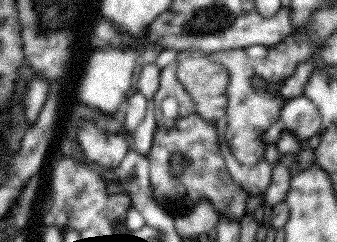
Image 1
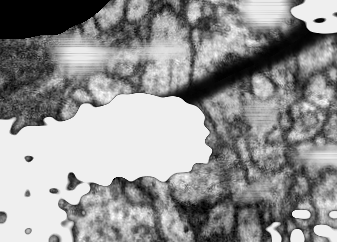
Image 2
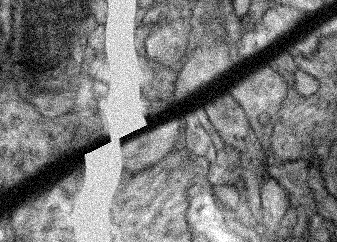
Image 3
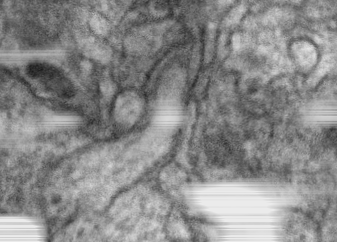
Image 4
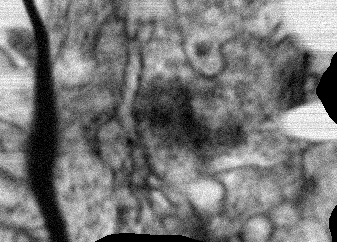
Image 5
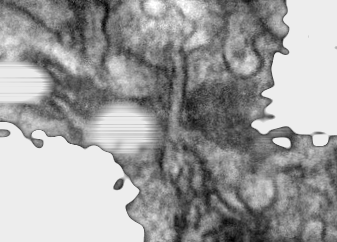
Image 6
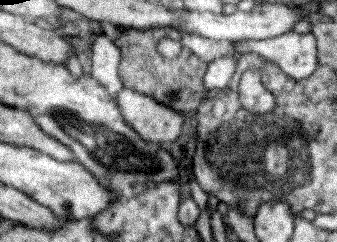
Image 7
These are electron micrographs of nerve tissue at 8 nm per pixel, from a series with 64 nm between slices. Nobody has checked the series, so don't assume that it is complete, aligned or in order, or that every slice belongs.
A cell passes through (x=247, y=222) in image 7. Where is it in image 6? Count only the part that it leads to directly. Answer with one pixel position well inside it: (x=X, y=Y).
(x=232, y=197)

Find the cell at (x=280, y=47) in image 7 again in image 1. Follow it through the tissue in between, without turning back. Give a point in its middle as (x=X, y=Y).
(x=268, y=3)

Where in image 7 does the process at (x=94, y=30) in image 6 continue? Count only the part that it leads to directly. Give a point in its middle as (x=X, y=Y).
(x=106, y=56)

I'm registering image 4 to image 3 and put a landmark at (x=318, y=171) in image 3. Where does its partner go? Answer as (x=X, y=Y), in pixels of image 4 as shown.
(x=316, y=221)

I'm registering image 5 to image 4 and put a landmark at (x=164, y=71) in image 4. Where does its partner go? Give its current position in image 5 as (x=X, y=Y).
(x=102, y=26)

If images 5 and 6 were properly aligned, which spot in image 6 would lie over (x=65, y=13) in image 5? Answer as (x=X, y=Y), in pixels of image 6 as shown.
(x=102, y=25)

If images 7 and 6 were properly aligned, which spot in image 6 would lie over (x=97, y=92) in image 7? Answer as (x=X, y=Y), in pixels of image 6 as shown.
(x=83, y=48)

